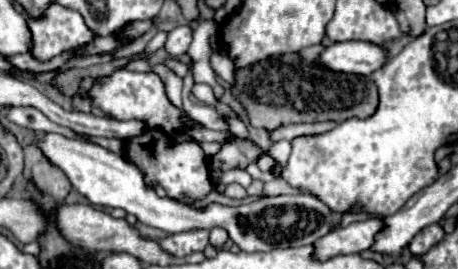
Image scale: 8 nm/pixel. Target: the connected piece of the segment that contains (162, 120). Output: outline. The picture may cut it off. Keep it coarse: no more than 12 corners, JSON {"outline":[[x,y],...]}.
{"outline":[[117,70],[93,86],[95,106],[163,132],[181,120],[155,72]]}

